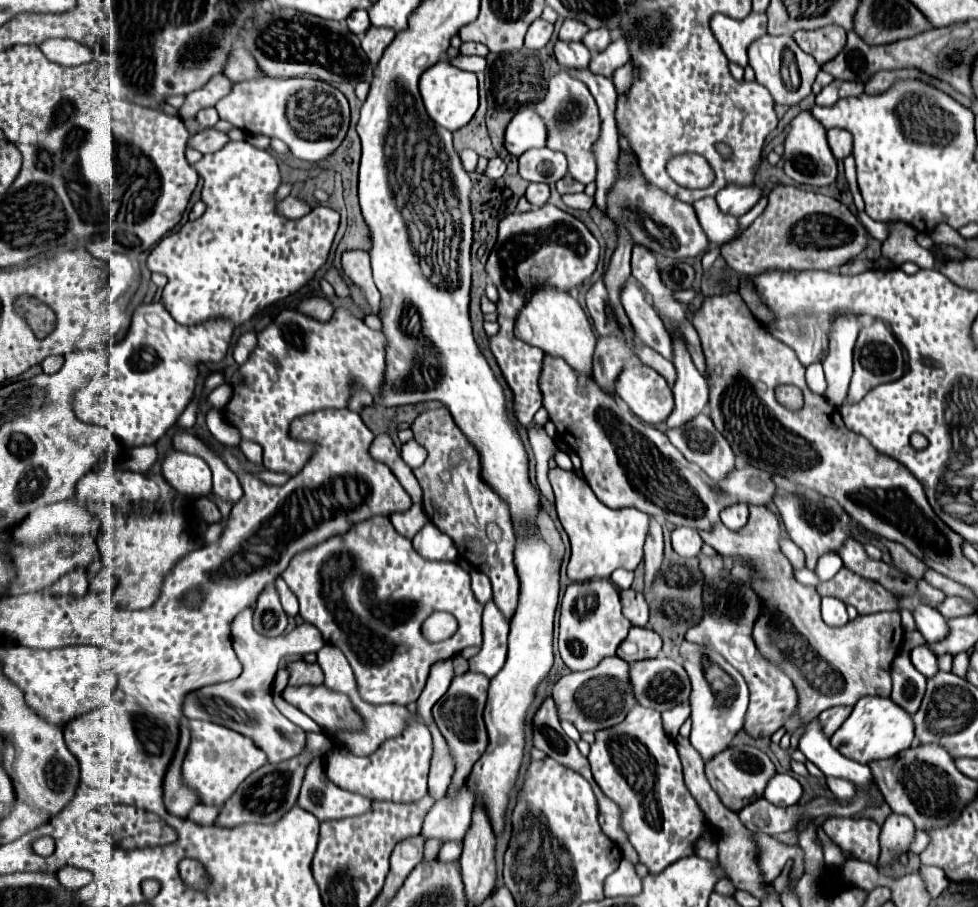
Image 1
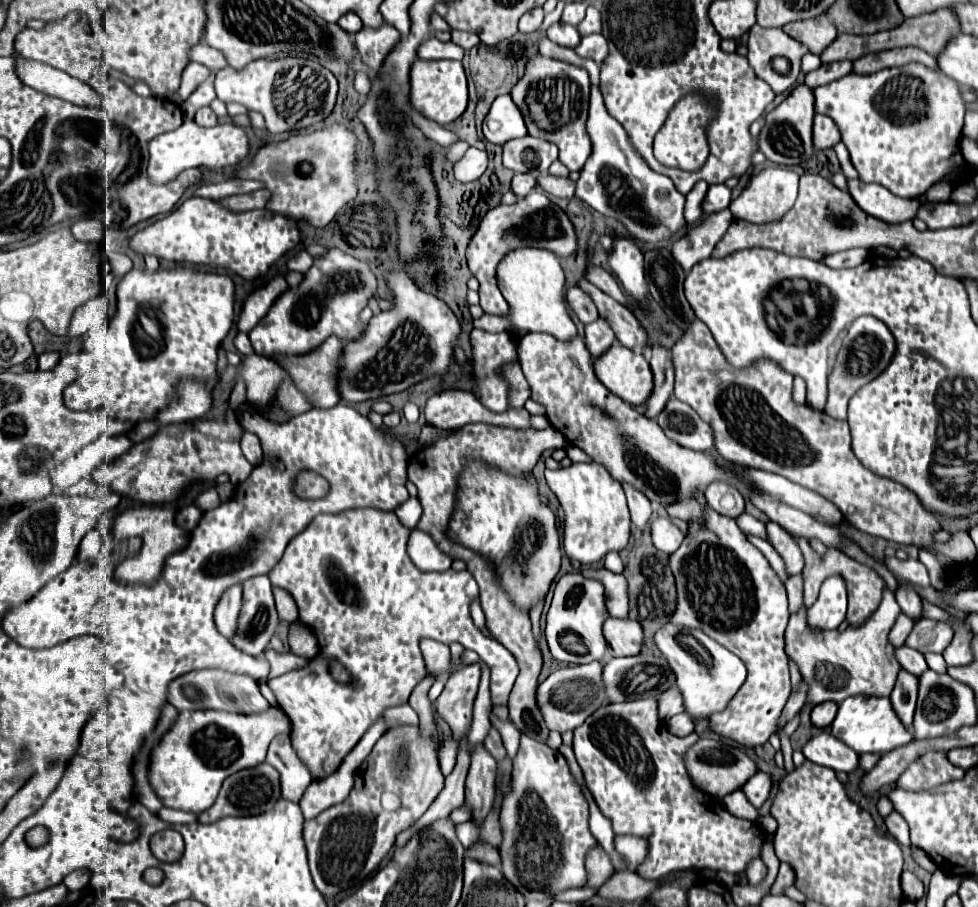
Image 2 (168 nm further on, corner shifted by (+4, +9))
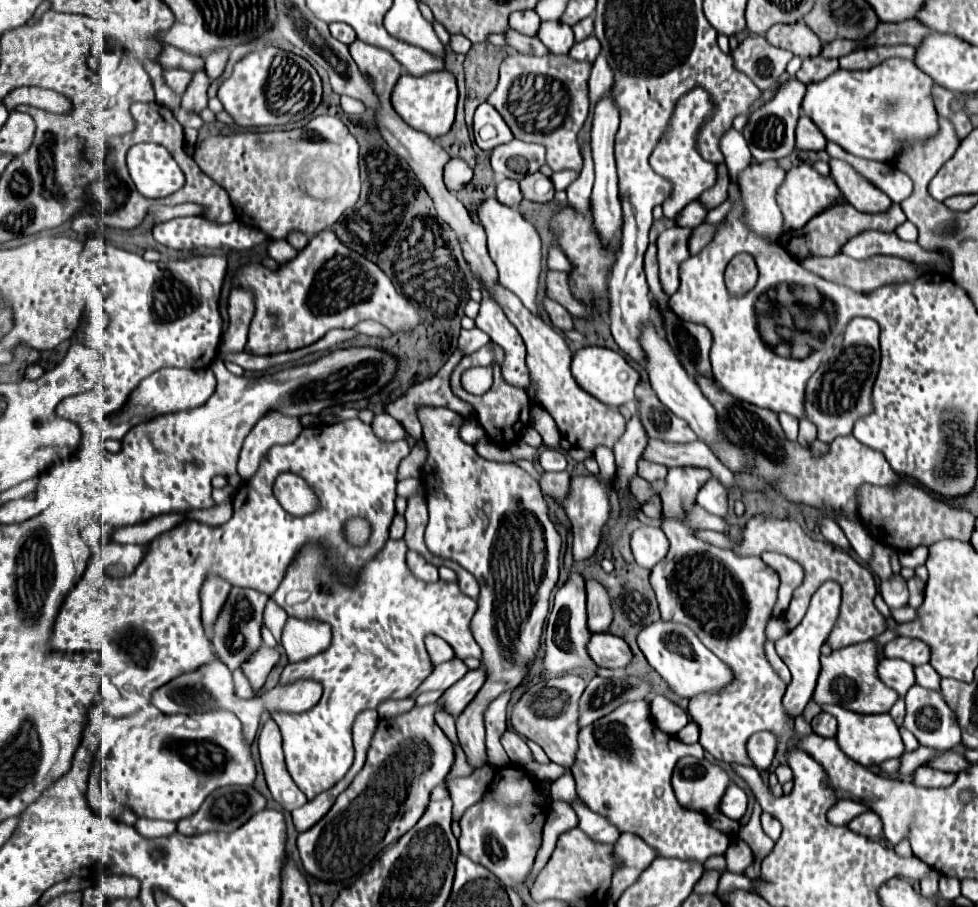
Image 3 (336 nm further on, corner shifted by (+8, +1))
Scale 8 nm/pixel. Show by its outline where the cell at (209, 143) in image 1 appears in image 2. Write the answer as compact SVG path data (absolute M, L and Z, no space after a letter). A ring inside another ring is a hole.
M204 106L204 108L196 110L196 122L200 126L214 126L214 124L218 124L218 118L214 116L214 112L208 106Z

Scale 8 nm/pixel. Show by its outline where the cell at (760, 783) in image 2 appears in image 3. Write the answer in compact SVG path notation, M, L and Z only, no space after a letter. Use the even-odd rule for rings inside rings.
M730 784L724 798L722 798L722 802L720 802L720 812L726 814L732 820L740 820L744 816L746 808L748 808L746 792L740 786Z

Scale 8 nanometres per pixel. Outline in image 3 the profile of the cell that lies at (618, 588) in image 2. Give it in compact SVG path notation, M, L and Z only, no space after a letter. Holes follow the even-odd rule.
M586 580L588 594L588 628L590 632L606 632L610 628L610 620L614 618L614 610L610 604L610 594L598 580Z

